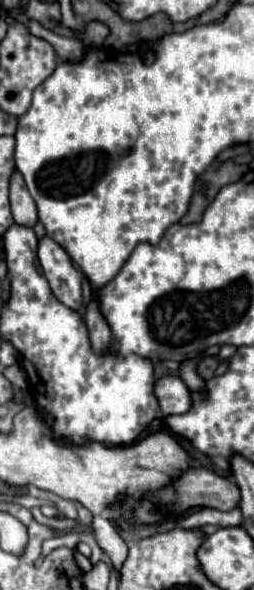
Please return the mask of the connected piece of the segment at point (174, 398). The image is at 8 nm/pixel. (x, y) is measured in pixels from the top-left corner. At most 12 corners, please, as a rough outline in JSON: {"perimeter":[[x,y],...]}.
{"perimeter":[[179,376],[155,382],[161,412],[183,414],[191,408],[189,388]]}

